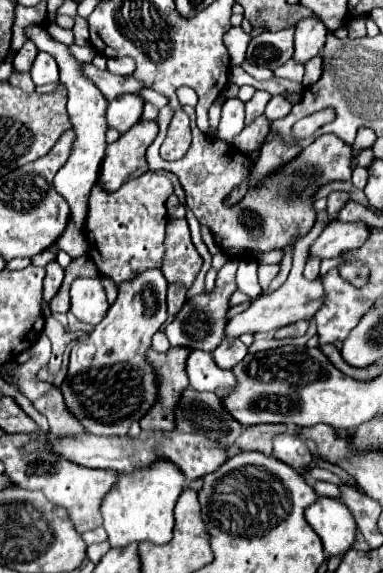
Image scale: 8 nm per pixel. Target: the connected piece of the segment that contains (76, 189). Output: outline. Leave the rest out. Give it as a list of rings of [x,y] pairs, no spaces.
[[[30,26],[30,30],[26,30],[26,36],[30,40],[36,40],[38,50],[44,50],[44,52],[48,52],[56,58],[56,62],[60,66],[60,82],[68,90],[68,114],[70,114],[70,120],[72,120],[72,126],[74,126],[74,132],[76,132],[76,140],[74,140],[74,146],[72,146],[72,156],[62,166],[62,170],[58,170],[58,174],[54,176],[54,188],[70,204],[72,220],[78,226],[78,230],[84,230],[90,188],[98,182],[100,164],[102,164],[102,158],[104,158],[106,146],[108,146],[108,142],[106,142],[106,130],[108,130],[106,106],[108,106],[108,102],[102,96],[102,92],[94,86],[94,82],[90,82],[90,78],[84,76],[82,64],[70,54],[70,48],[64,46],[62,42],[54,40],[48,34],[46,26]]]

